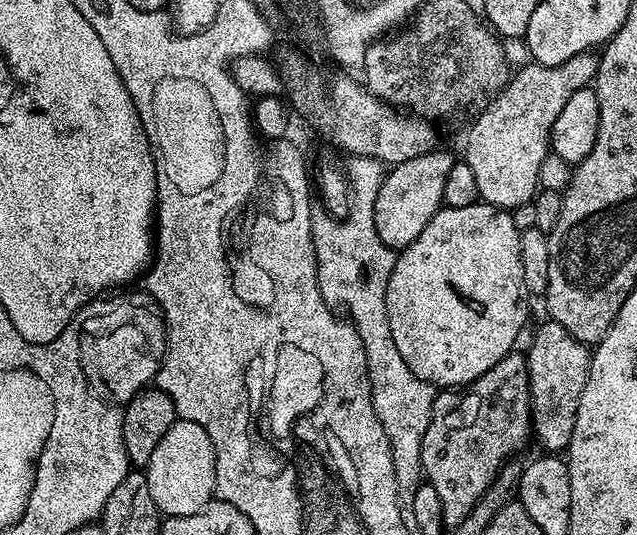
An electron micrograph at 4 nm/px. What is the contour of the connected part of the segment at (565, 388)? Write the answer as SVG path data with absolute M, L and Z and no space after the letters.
M547 319L545 323L535 330L530 340L530 352L525 353L530 379L532 436L546 447L543 449L547 453L562 454L570 447L580 394L584 394L584 382L588 382L592 352L555 320Z

